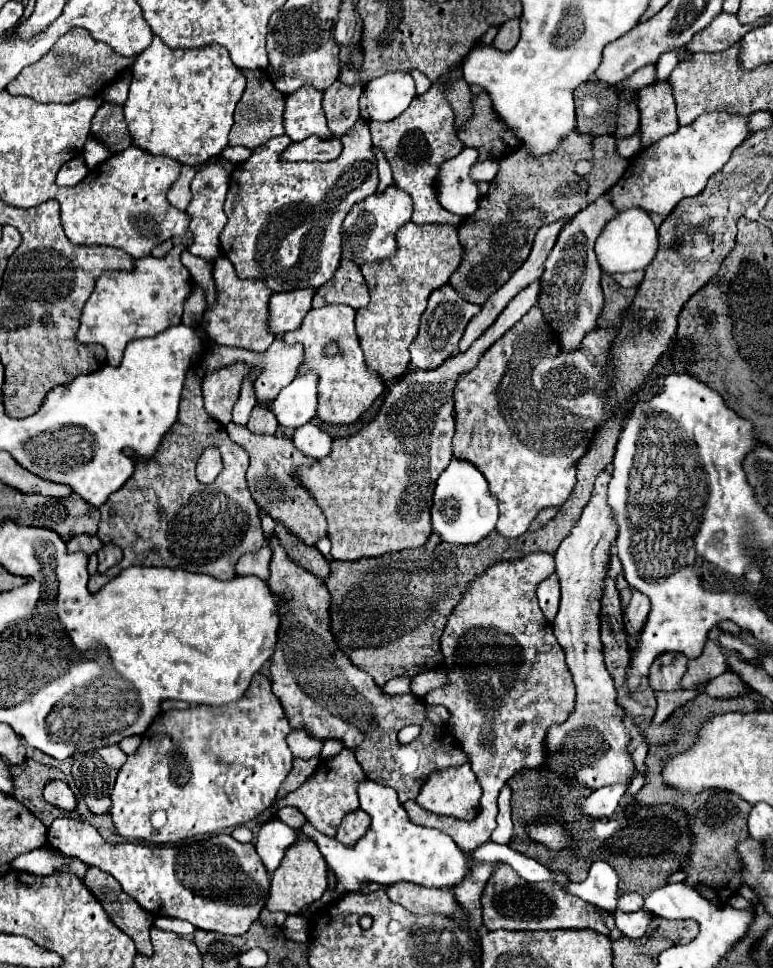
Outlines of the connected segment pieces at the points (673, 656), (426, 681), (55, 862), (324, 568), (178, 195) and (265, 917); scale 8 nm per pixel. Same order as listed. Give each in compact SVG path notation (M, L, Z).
M664 652L656 656L648 674L652 690L678 690L680 678L686 672L686 662L688 658L680 652Z
M430 670L430 672L426 672L426 674L418 674L418 676L412 680L412 694L424 698L426 692L442 686L444 680L446 680L444 674L438 672L438 670Z
M47 847L38 848L34 852L28 852L28 854L22 854L18 856L10 866L14 870L22 870L22 872L28 872L28 874L36 874L36 876L48 876L55 872L62 864L68 864L72 860L71 856L62 854L53 849L47 849Z
M276 522L274 532L276 532L280 544L286 548L288 556L296 564L300 564L302 568L306 568L308 572L312 572L320 578L326 578L330 574L330 564L316 546L304 546L304 542L300 542L300 538L296 538L294 534L288 534L288 530L284 530L284 522Z
M184 166L180 178L174 182L174 186L170 188L168 192L168 202L180 210L186 210L190 200L192 200L192 194L190 194L190 182L194 178L196 170L192 166Z
M263 908L259 920L264 926L278 926L280 927L288 915L284 912L270 912L266 908Z

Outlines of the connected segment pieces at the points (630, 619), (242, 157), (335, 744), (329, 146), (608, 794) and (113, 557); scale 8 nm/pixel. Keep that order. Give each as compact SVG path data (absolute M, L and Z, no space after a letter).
M634 590L632 600L630 600L630 604L628 604L628 610L626 610L626 616L624 616L626 630L628 630L628 634L630 634L632 638L634 638L636 632L642 630L648 612L650 612L650 598L646 598L640 590Z
M228 146L228 148L222 150L220 156L238 166L240 162L246 162L250 158L250 154L252 154L252 150L248 150L246 146Z
M326 740L320 756L322 756L322 758L330 758L330 756L334 756L334 754L340 754L342 750L344 750L344 744L342 744L340 740Z
M310 136L306 140L302 140L302 142L290 144L284 150L284 154L280 154L280 158L288 160L288 162L300 162L300 160L306 160L306 162L314 162L314 160L328 162L328 160L338 158L340 152L342 152L342 142L338 138L320 140L316 136Z
M614 784L614 786L602 786L598 790L594 790L590 796L578 800L576 808L580 810L580 814L592 818L592 820L600 820L600 818L610 818L614 814L614 810L618 808L618 802L624 794L628 784Z
M104 546L100 552L98 552L98 572L106 572L110 570L112 566L116 566L118 562L122 560L122 550L118 546Z

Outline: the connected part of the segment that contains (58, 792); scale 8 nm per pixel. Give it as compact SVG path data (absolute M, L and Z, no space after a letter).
M52 780L44 788L44 800L64 812L72 812L76 808L76 796L64 780Z

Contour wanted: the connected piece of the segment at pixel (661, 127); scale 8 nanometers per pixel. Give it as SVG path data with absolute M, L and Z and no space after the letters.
M668 82L650 84L636 90L636 102L640 110L640 132L644 148L678 130L672 88Z

